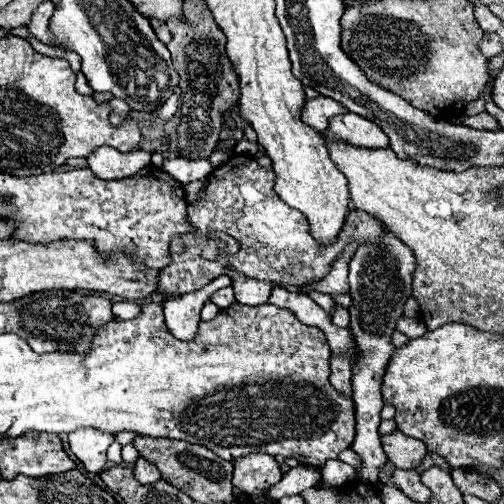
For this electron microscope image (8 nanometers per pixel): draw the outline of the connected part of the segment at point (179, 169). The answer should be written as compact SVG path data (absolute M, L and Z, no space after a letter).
M173 158L173 160L163 162L163 170L167 170L167 174L171 174L177 182L181 182L185 186L193 180L207 178L213 168L207 158L203 162L191 162L187 158Z

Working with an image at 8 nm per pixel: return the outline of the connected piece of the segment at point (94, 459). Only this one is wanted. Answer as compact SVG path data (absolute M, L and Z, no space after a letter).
M79 428L69 434L71 452L83 462L87 472L99 474L107 464L107 448L115 442L115 434L97 428Z

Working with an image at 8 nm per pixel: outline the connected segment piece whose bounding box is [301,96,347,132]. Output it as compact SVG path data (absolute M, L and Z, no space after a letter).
M317 96L305 102L301 110L301 118L305 124L311 124L311 128L315 128L317 132L323 132L327 128L327 120L343 112L347 112L347 108L337 100L331 100L327 96Z

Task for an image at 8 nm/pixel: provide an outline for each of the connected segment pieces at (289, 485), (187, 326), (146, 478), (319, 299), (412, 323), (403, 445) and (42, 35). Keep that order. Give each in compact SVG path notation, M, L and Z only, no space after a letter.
M299 464L295 468L291 468L287 474L283 474L283 478L269 490L269 498L273 502L279 502L283 496L301 494L309 486L315 486L319 480L321 480L319 468Z
M219 276L211 284L203 286L201 290L165 300L163 312L165 312L165 322L167 322L169 332L175 338L181 338L181 340L187 340L187 342L193 340L199 332L203 304L207 300L211 300L211 294L215 290L229 286L233 286L233 280L229 276Z
M139 458L133 472L135 472L135 478L141 484L153 484L153 482L157 482L161 478L161 472L157 470L157 466L153 462L149 462L147 458Z
M309 292L309 296L329 314L329 316L333 316L333 308L337 306L337 302L331 298L331 296L327 296L327 294L321 294L321 292Z
M401 316L397 320L397 324L395 324L395 330L405 334L407 338L419 338L421 334L427 332L427 326L419 318L405 318L405 316Z
M403 432L383 436L381 442L389 460L401 470L415 470L427 454L427 446L421 440L405 436Z
M43 2L43 4L35 10L35 14L33 14L33 18L31 18L31 26L29 26L29 32L31 32L37 40L41 40L43 44L49 44L49 46L55 44L55 34L49 32L49 30L51 30L51 28L49 28L51 16L53 16L53 2Z

